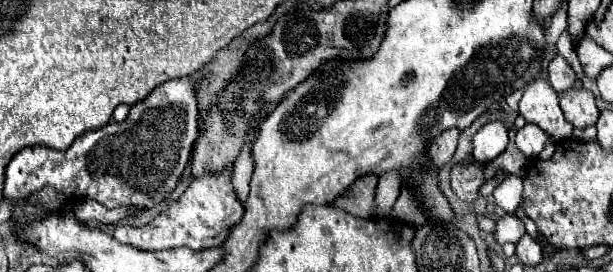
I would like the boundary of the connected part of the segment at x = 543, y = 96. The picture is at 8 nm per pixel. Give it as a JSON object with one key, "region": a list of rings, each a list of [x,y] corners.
{"region":[[[537,78],[525,88],[519,112],[527,122],[537,124],[555,140],[565,140],[573,134],[573,128],[559,108],[559,96],[545,78]]]}

